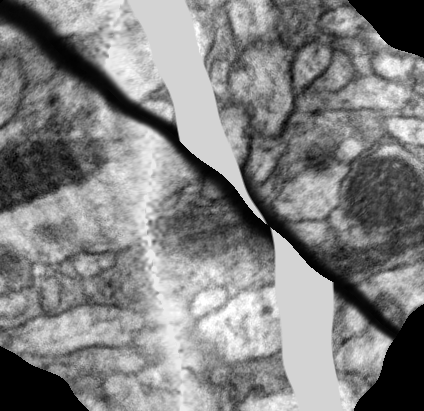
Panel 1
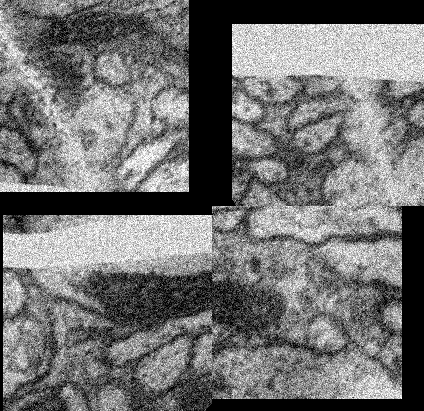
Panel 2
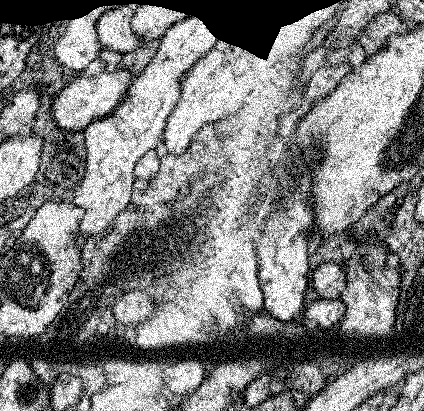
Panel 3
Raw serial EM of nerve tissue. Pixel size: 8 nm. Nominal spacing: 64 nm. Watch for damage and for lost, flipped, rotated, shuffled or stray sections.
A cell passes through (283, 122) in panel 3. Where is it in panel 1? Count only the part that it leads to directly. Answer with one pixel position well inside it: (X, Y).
(85, 263)

